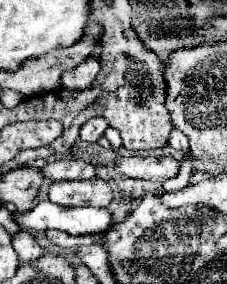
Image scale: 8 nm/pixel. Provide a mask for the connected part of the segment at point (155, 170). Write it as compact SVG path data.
M132 156L132 158L116 158L118 170L124 176L130 178L144 178L144 180L154 180L154 182L164 182L170 178L178 176L180 162L170 156L162 158L152 158L152 156Z

